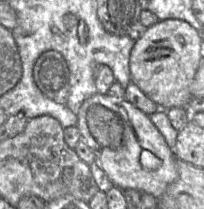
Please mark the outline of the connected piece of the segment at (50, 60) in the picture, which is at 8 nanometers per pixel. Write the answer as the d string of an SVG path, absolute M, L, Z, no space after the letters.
M43 52L34 64L33 78L47 98L58 104L66 104L70 91L69 69L59 52Z

